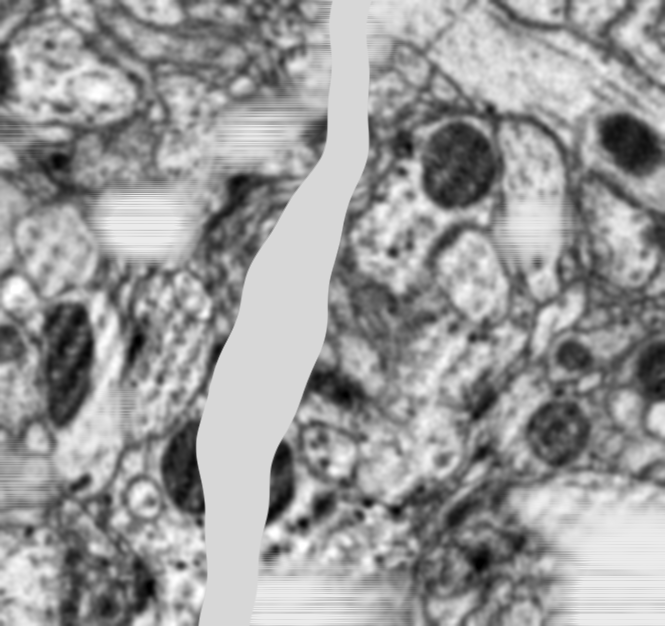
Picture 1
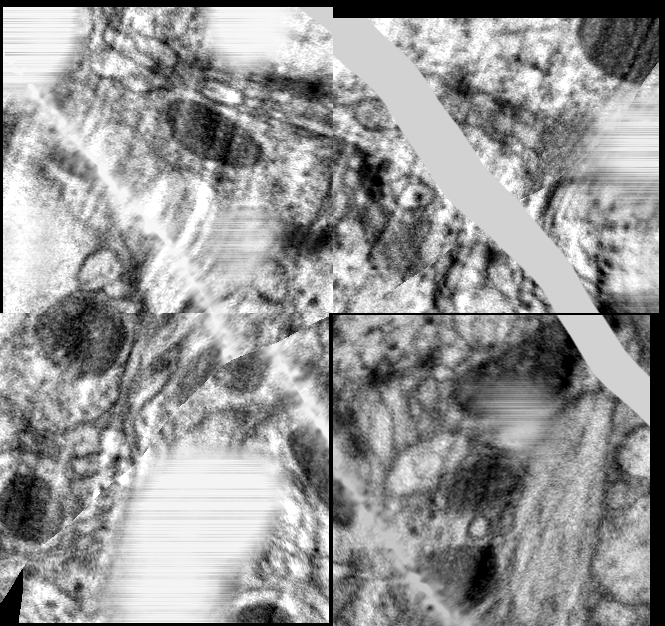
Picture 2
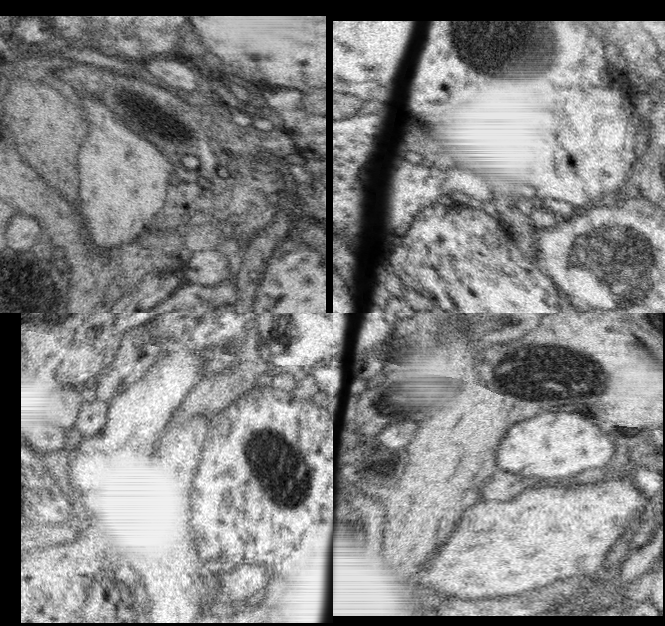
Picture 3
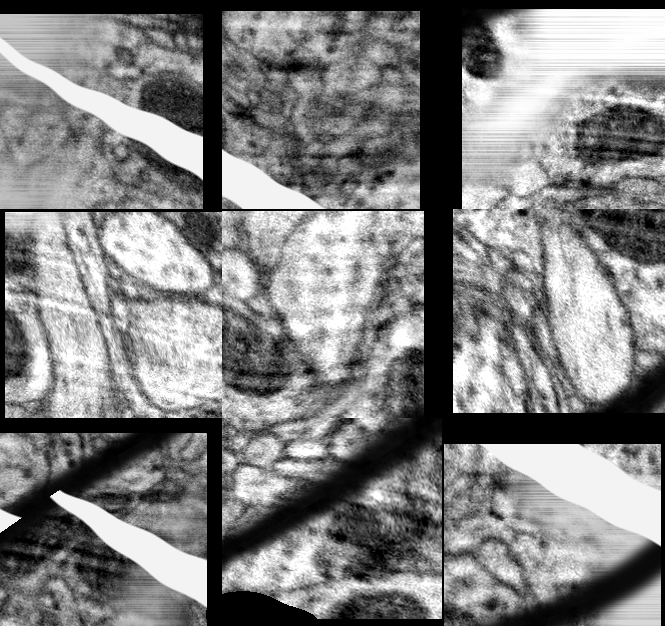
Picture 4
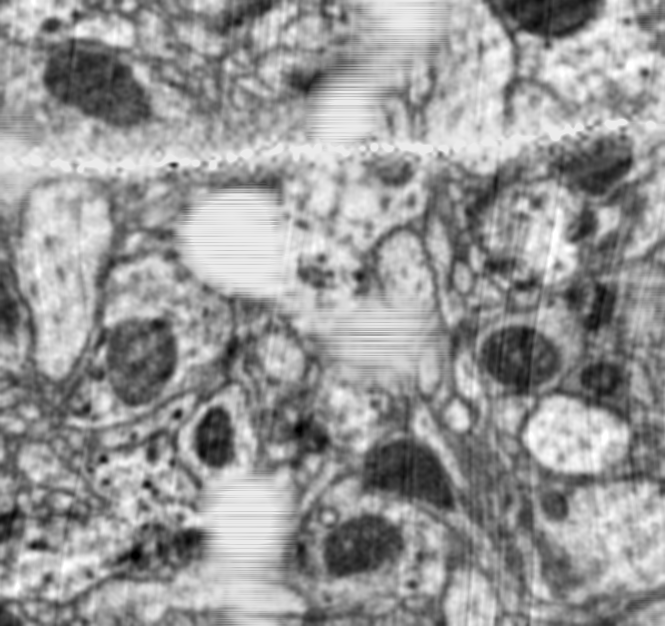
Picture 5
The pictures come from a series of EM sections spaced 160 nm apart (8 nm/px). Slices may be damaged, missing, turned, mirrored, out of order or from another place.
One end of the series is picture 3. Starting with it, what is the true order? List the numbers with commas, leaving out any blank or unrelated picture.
3, 2, 4, 5, 1

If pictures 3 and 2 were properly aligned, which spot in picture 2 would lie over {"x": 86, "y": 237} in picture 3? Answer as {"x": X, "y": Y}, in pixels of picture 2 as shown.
{"x": 160, "y": 268}

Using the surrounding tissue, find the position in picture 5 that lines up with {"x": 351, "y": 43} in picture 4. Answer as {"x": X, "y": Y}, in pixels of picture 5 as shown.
{"x": 295, "y": 14}

